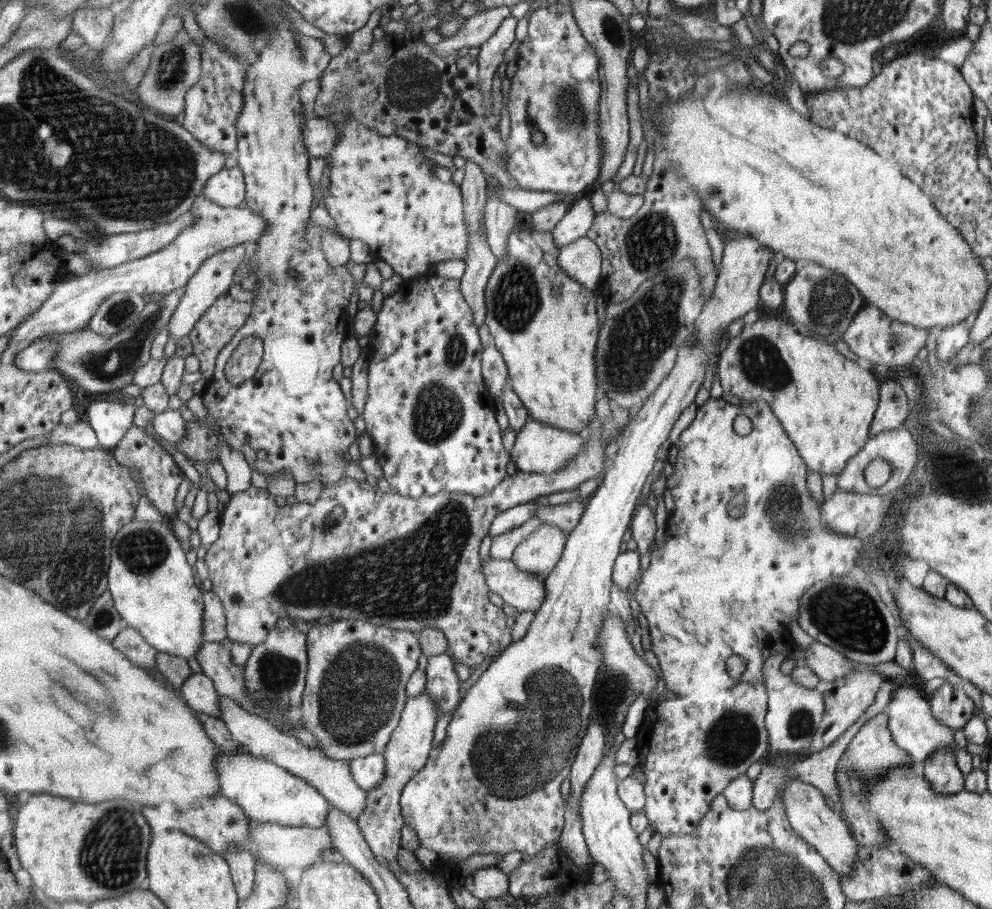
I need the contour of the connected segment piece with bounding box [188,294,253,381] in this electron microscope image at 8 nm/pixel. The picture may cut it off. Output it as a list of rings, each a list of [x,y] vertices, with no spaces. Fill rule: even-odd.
[[[222,294],[192,327],[188,337],[192,342],[193,355],[199,361],[199,372],[207,381],[211,381],[215,374],[215,364],[218,362],[219,352],[235,338],[236,332],[251,318],[252,305],[251,302],[238,302],[230,295]]]

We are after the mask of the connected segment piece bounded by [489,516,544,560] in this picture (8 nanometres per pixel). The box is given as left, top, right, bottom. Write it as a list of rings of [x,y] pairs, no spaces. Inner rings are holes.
[[[538,517],[530,518],[522,526],[512,529],[508,532],[492,537],[490,556],[498,560],[510,560],[515,554],[516,547],[536,531],[544,521]]]

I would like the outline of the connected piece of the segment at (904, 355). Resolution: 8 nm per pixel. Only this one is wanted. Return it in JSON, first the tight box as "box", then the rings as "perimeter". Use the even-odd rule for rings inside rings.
{"box":[840,306,932,367],"perimeter":[[[868,306],[854,315],[850,326],[840,336],[856,356],[867,359],[873,365],[896,367],[912,364],[923,353],[930,332],[932,330],[928,328],[920,330],[912,324],[904,324],[886,316],[874,306]]]}

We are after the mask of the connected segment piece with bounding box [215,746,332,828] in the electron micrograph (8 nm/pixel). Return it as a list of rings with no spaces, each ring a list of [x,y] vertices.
[[[240,746],[234,754],[216,756],[220,794],[239,804],[252,823],[271,822],[291,827],[322,827],[327,822],[331,801],[315,786],[271,761],[252,756]]]

